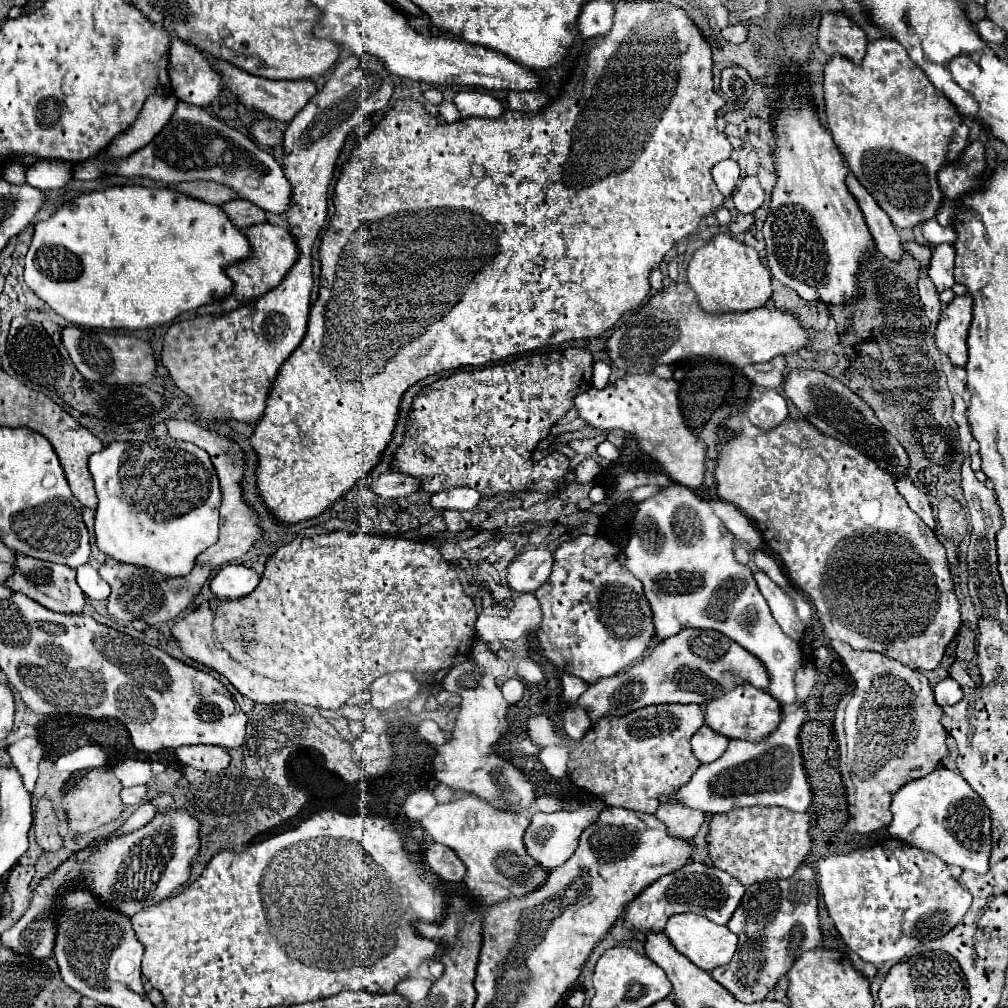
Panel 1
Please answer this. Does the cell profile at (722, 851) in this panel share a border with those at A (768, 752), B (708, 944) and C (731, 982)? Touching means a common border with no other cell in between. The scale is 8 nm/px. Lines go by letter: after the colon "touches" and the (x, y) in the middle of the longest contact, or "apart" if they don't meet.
A: touches (762, 806)
B: apart
C: touches (776, 879)

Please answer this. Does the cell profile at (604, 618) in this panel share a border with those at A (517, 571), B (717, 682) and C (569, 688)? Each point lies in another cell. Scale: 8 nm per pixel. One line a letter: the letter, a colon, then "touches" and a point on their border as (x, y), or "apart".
A: touches (548, 575)
B: touches (623, 670)
C: touches (577, 676)

